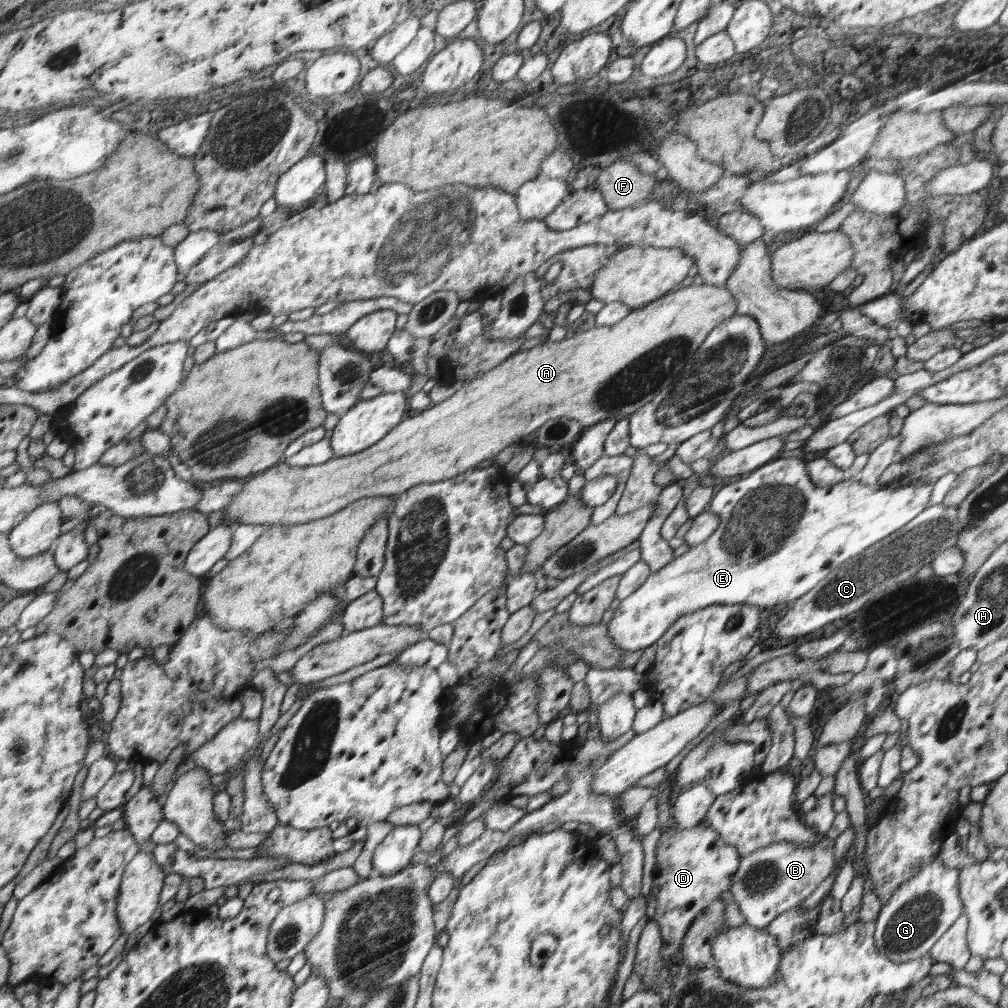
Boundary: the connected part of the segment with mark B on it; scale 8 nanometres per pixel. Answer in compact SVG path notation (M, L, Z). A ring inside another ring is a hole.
M846 810L836 814L830 830L822 835L821 842L813 848L802 844L772 843L748 857L742 857L730 892L746 923L766 930L774 918L799 906L824 879L831 878L834 872L835 840L848 828L849 822L850 816Z

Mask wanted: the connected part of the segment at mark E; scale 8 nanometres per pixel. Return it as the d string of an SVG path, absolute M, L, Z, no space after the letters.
M802 455L798 457L775 458L774 461L767 462L764 466L758 467L748 475L742 476L732 481L726 481L718 487L718 491L709 502L707 511L712 512L718 519L720 519L720 526L712 536L703 544L690 547L683 555L678 555L675 561L666 565L664 568L651 573L651 576L640 585L634 593L630 594L628 598L624 598L620 602L619 607L614 613L609 615L610 621L607 624L608 635L612 637L612 641L625 651L635 651L641 648L646 648L651 644L655 644L684 614L693 614L697 610L706 608L712 605L743 605L750 604L750 606L757 606L763 611L770 610L775 604L786 602L788 606L793 604L795 600L803 597L804 594L810 593L812 589L826 576L830 576L832 572L846 564L852 557L857 557L865 548L876 544L879 540L887 538L889 534L900 530L905 524L911 522L916 516L919 516L928 508L930 502L930 494L932 494L932 483L922 484L904 484L904 486L888 486L864 485L856 477L844 478L838 483L829 487L821 487L811 481L810 471L807 469L808 460Z

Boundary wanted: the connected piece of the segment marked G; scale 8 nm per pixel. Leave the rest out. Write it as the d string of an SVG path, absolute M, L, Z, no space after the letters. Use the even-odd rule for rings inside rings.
M936 859L924 865L911 880L900 885L898 892L882 905L875 920L875 947L892 962L903 963L924 956L934 943L962 914L964 905L958 890L960 869L948 868Z

